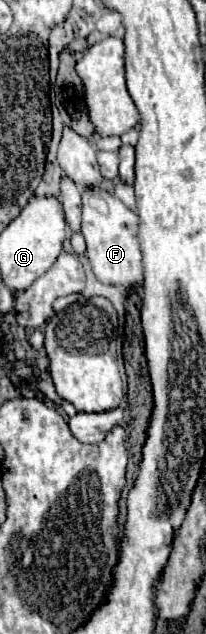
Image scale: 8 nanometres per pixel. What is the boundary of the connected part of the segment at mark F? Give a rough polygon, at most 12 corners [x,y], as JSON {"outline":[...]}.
{"outline":[[83,188],[81,232],[99,282],[141,286],[139,218]]}

